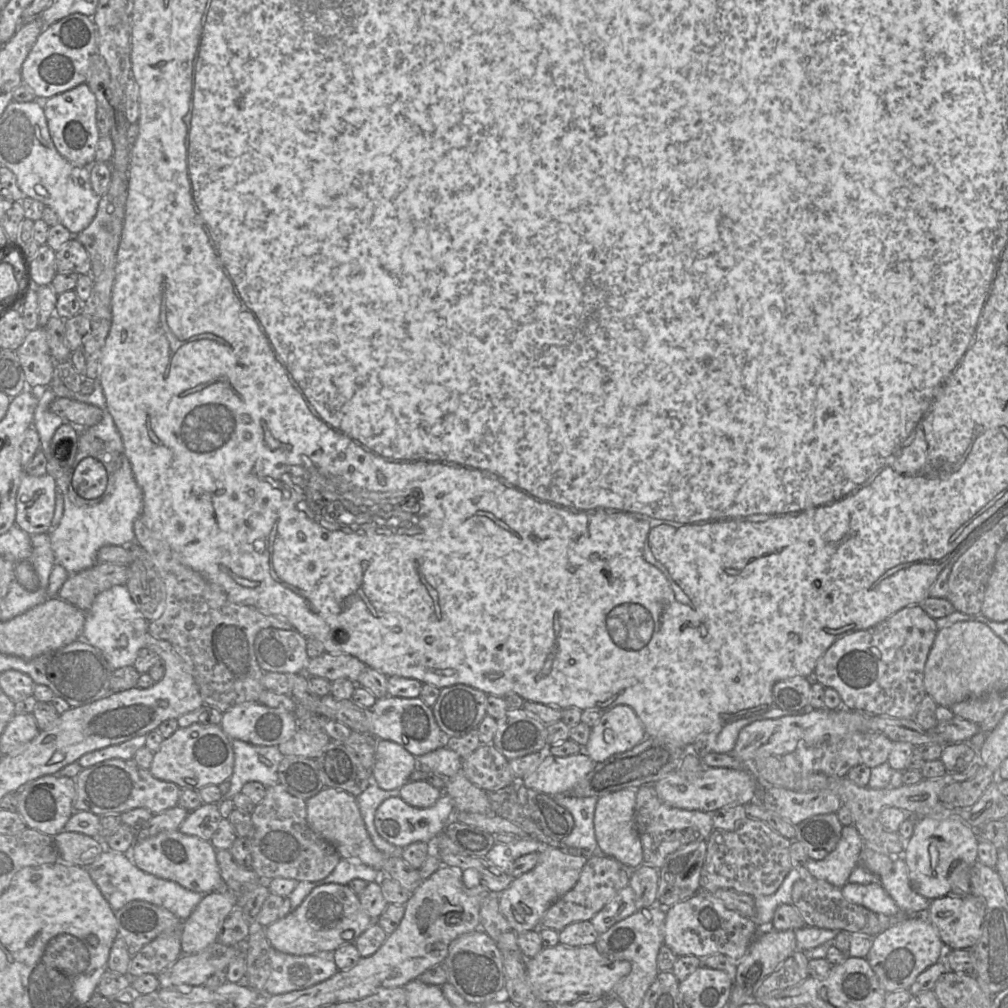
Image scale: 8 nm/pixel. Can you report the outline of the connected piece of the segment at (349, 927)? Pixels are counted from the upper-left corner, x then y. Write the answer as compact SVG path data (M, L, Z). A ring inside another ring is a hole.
M329 883L316 887L296 909L266 926L265 933L277 951L298 956L312 955L355 944L373 922L375 920L363 909L358 895L348 885Z

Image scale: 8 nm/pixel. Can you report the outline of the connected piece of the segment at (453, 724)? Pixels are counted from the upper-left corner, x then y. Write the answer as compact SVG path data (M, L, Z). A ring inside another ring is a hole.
M465 684L441 688L432 711L448 737L459 737L477 729L487 714L487 694Z

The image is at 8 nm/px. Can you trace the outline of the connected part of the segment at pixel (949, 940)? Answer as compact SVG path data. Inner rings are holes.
M943 896L930 901L925 913L948 949L966 949L982 934L985 904L972 896Z

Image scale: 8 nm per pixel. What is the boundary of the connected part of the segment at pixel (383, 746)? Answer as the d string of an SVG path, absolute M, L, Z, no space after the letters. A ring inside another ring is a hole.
M377 740L372 782L383 790L400 789L409 781L412 772L418 769L417 758L400 744L389 740Z

